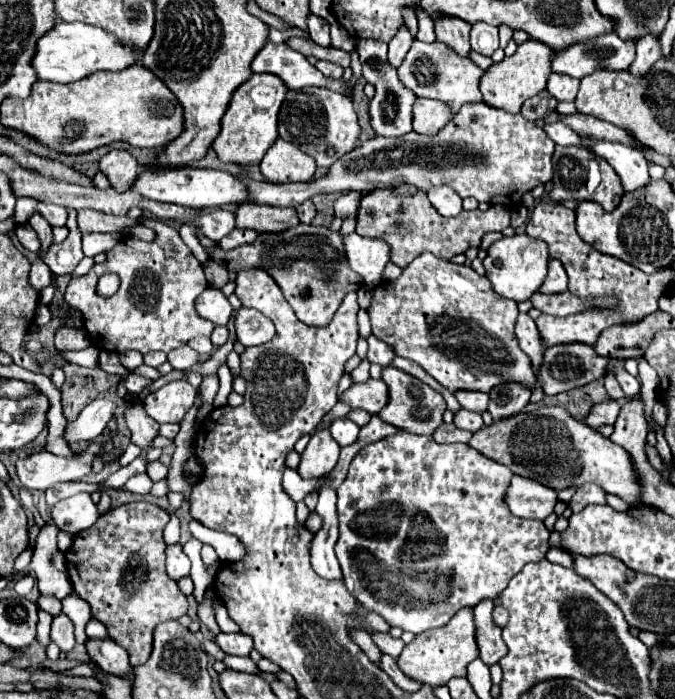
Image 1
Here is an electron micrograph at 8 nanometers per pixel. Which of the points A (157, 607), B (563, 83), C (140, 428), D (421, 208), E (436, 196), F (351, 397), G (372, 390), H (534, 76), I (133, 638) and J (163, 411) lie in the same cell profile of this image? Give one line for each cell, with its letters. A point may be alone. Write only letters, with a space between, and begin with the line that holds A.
A I
B
C
D
E
F G
H
J

